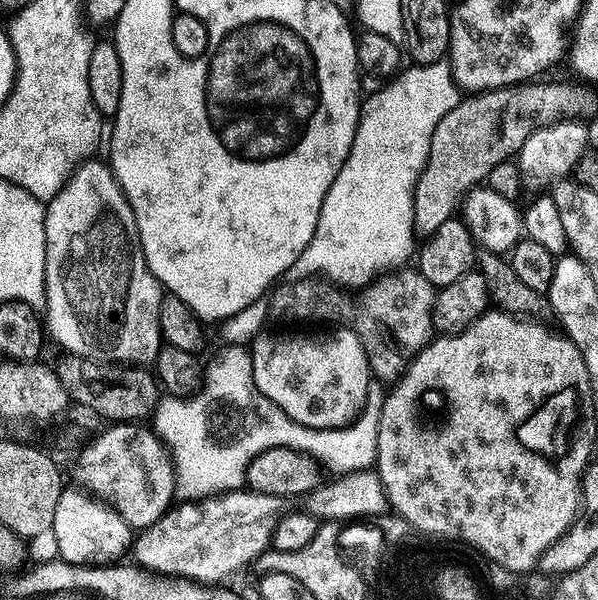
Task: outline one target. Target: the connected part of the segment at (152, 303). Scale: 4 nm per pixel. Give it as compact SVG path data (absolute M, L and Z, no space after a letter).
M86 159L75 168L62 184L62 189L46 205L46 304L44 306L44 325L50 333L66 348L67 354L75 357L89 357L92 361L116 361L119 363L150 363L155 360L164 342L161 333L160 311L164 290L159 285L148 263L140 243L136 219L124 191L118 185L113 169L105 160Z

